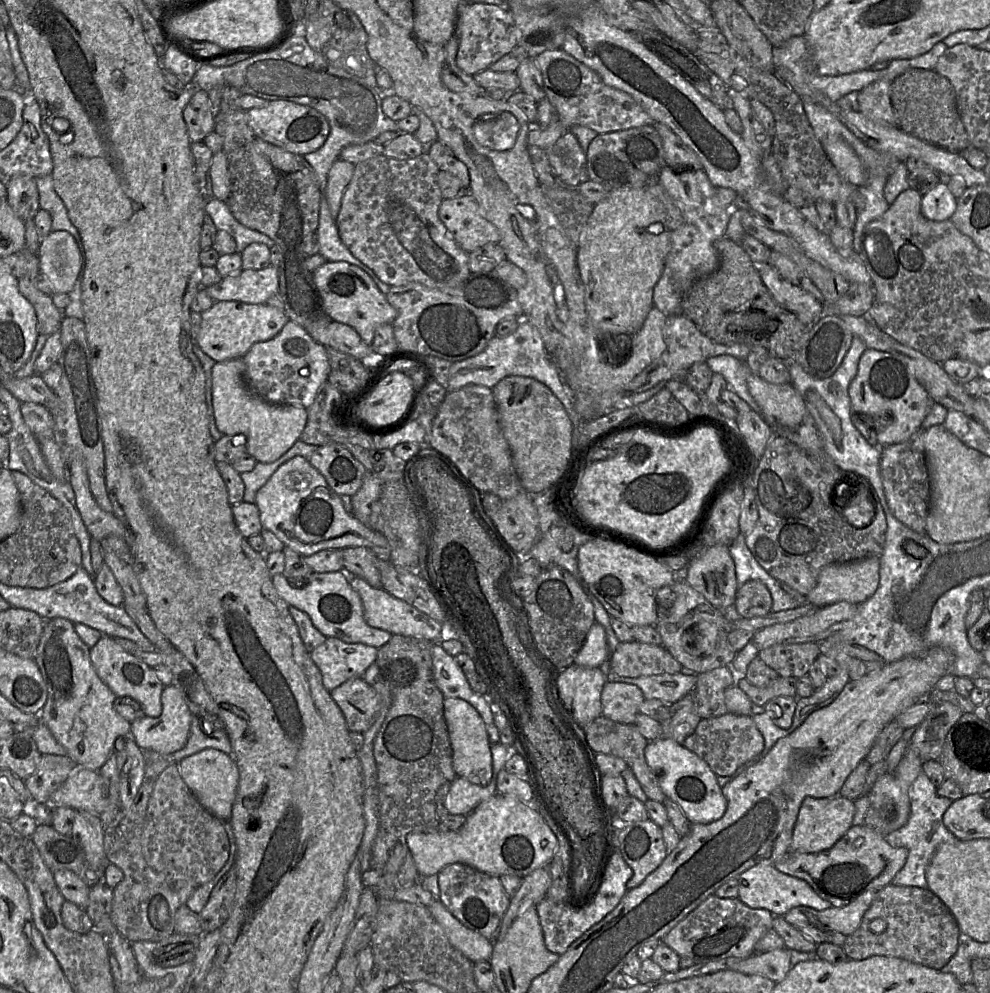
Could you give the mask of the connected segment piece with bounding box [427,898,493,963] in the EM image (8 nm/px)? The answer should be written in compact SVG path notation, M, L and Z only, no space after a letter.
M434 898L427 908L454 948L473 963L490 960L493 951L492 940L464 926L439 898Z

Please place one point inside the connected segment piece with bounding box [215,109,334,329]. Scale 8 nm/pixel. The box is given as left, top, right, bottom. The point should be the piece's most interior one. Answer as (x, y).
(273, 191)

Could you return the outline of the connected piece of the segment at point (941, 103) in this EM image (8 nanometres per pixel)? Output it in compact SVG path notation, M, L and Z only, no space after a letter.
M907 69L891 82L890 99L896 126L904 133L952 153L961 153L971 146L956 108L955 90L949 80L935 70Z

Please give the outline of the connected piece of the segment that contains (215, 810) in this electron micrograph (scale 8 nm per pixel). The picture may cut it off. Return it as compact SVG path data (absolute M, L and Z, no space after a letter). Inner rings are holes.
M205 749L178 763L180 775L198 802L222 822L228 822L236 797L239 770L232 755L216 749Z

